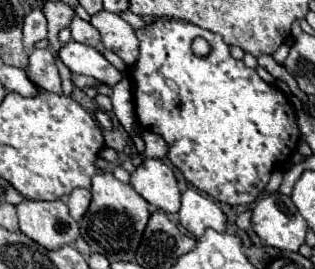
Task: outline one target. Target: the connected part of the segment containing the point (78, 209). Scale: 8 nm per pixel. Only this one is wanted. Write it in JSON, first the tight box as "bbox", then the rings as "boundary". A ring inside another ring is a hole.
{"bbox":[68,188,90,220],"boundary":[[[76,188],[70,198],[68,198],[68,208],[70,208],[70,214],[74,220],[80,220],[84,216],[84,212],[88,210],[88,204],[90,204],[90,190],[82,190],[82,188]]]}

